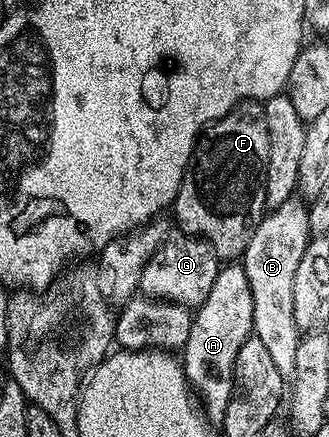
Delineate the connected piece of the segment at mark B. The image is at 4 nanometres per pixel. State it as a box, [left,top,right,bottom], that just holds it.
[240,198,311,378]

